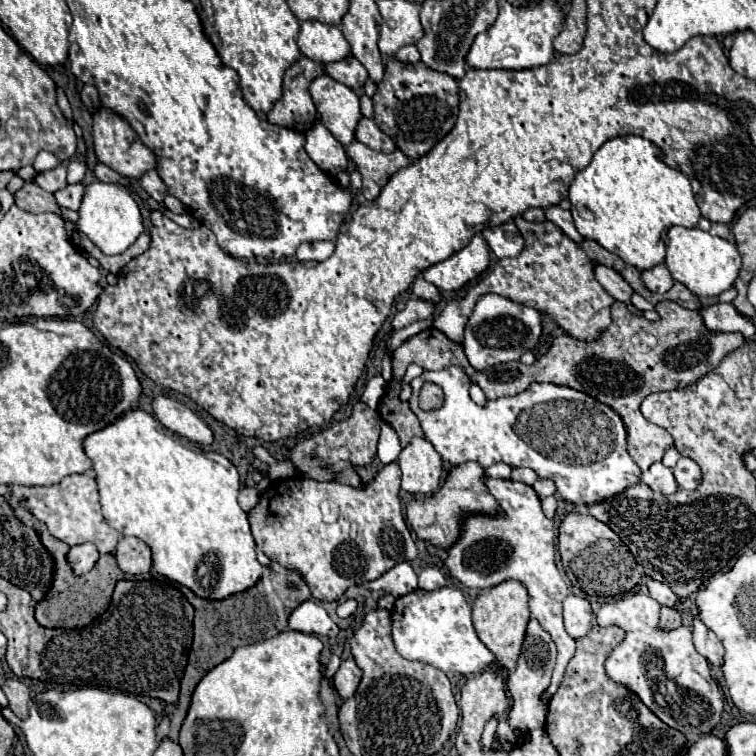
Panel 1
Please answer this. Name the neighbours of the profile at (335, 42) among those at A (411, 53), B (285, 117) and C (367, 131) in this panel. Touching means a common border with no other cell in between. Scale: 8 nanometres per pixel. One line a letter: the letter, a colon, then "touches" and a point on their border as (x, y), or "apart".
A: apart
B: touches (312, 59)
C: apart

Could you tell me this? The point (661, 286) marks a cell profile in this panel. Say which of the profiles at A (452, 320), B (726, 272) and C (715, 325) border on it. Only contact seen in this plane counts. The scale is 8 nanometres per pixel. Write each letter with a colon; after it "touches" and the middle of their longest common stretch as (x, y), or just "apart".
A: touches (653, 291)
B: touches (669, 271)
C: apart

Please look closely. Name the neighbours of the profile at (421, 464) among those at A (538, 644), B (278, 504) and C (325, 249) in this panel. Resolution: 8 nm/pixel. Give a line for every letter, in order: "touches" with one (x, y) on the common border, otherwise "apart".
A: apart
B: touches (401, 474)
C: apart

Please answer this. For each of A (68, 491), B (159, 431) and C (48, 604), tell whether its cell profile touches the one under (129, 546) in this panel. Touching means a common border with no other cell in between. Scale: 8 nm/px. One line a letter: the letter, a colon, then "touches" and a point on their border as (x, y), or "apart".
A: touches (116, 544)
B: touches (146, 543)
C: touches (122, 569)

